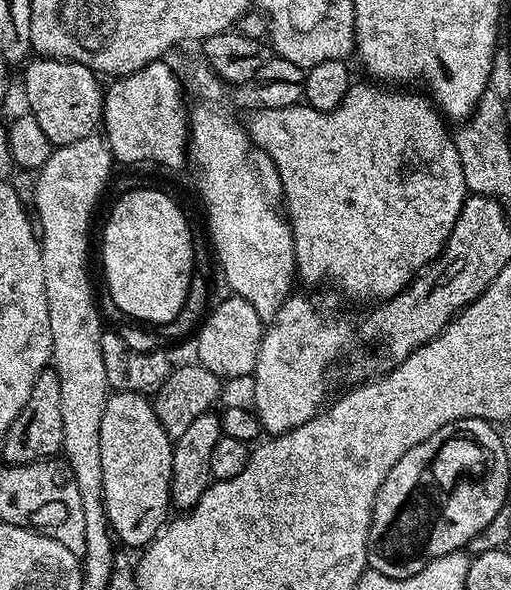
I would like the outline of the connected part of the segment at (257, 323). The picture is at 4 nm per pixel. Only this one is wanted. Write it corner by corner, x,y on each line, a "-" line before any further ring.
229,295
226,298
226,301
221,301
218,305
216,302
208,310
207,316
196,330
196,360
203,367
207,367
207,371
211,371
219,378
248,378
259,359
263,322
259,311
255,311
255,307
247,303
247,299
236,295

